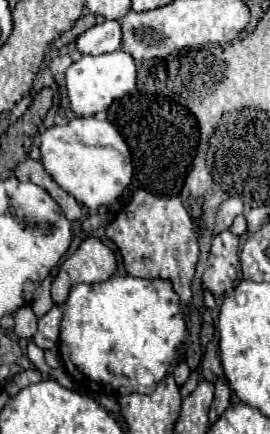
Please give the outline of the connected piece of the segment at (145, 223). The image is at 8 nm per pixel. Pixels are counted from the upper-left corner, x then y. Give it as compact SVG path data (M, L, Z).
M137 189L127 207L105 225L105 235L121 251L127 275L141 279L169 279L173 291L179 295L181 307L187 307L191 301L191 281L195 275L199 245L193 221L179 197L163 199L145 189Z

